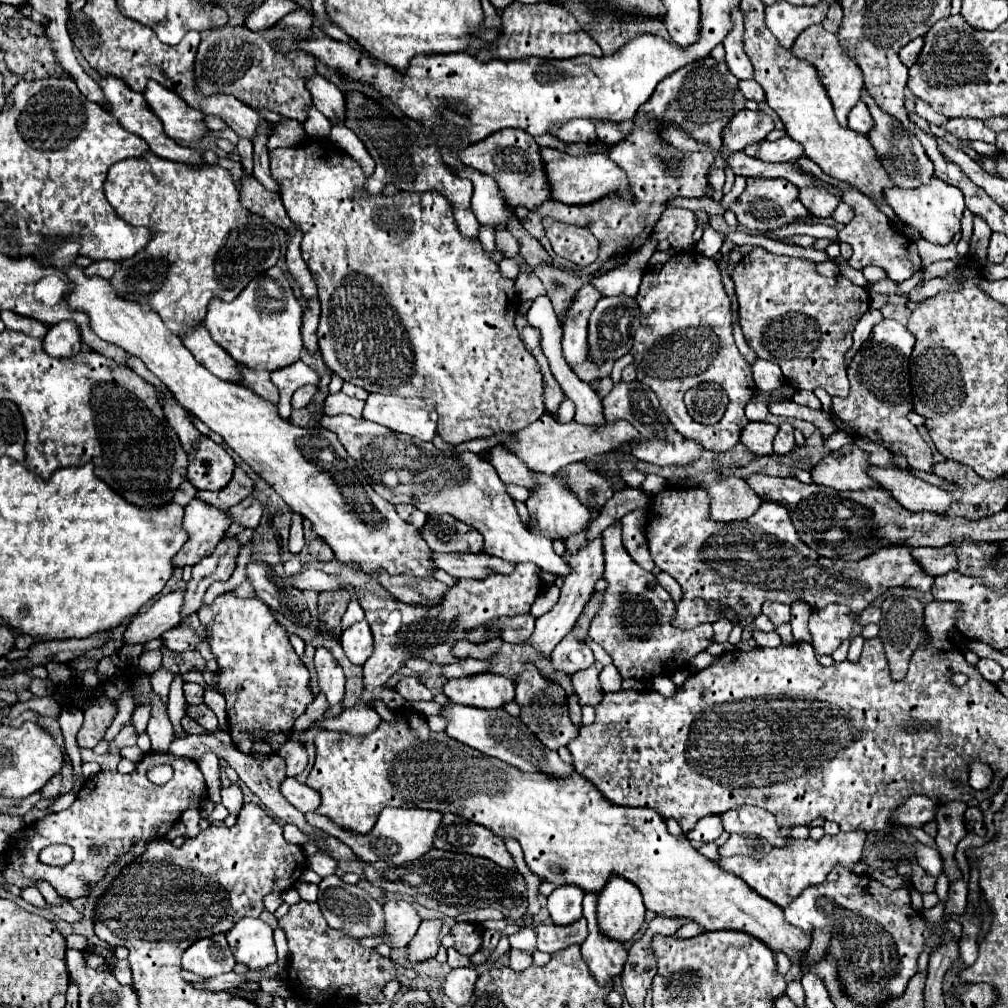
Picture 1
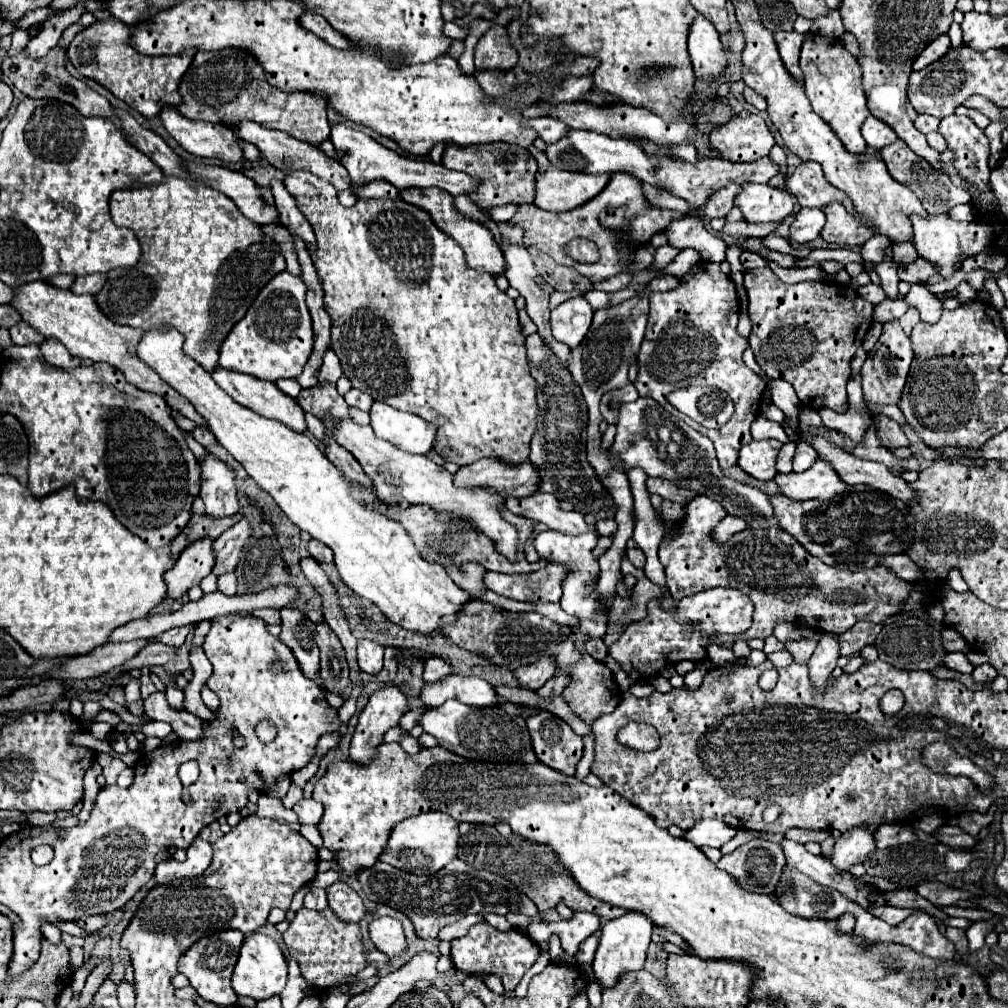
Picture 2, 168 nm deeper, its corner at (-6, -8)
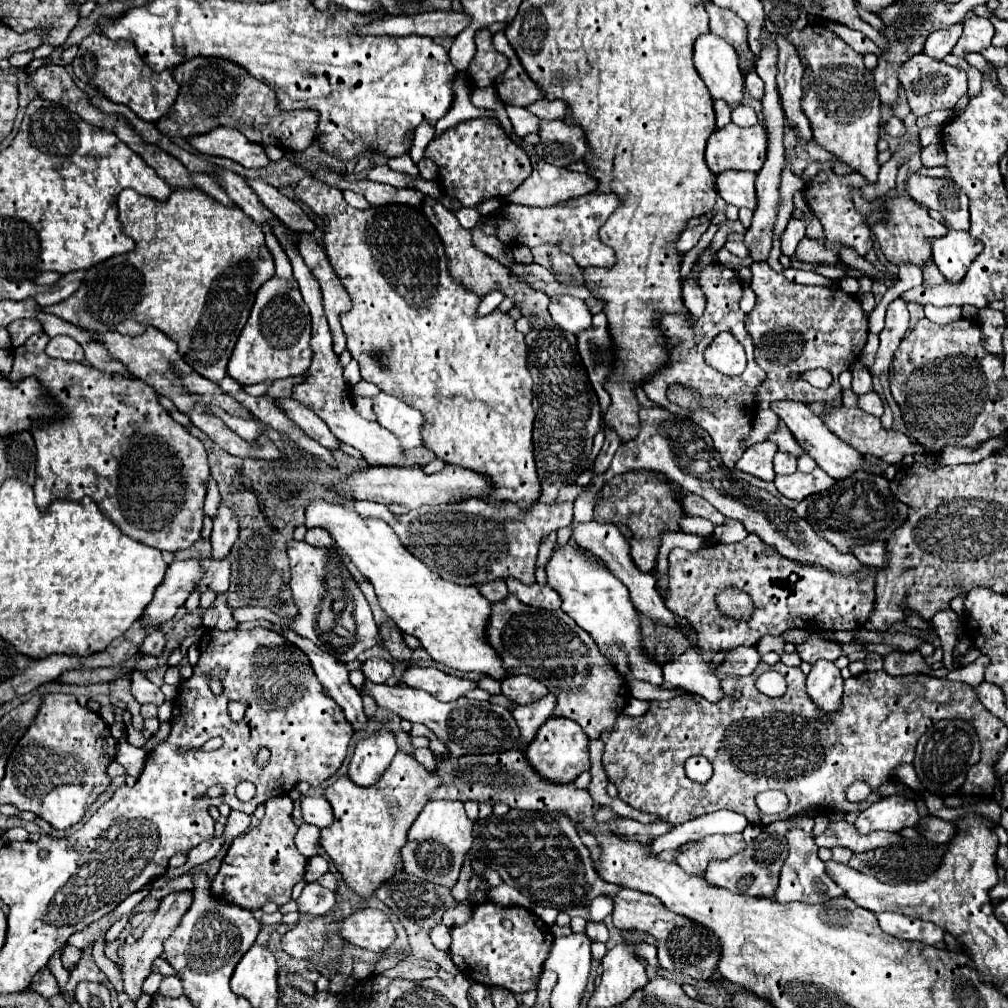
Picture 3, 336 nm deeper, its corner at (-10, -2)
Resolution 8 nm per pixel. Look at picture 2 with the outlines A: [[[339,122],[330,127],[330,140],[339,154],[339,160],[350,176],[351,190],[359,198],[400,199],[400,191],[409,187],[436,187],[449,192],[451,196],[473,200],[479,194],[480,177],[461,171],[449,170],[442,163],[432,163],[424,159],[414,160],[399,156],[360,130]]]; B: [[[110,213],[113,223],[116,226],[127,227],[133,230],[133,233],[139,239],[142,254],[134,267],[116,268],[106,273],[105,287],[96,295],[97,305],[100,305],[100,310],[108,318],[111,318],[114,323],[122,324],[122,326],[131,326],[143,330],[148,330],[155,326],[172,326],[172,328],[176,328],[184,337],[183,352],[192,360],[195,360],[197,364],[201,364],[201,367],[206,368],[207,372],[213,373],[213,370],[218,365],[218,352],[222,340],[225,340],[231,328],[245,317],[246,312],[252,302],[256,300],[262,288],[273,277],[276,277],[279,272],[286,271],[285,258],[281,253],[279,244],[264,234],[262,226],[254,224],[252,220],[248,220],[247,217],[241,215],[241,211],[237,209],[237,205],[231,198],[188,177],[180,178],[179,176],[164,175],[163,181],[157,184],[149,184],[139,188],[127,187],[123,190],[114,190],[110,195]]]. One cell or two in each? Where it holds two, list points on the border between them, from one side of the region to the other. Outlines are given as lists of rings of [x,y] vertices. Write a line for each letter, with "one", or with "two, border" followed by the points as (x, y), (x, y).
A: two, border (400, 190), (385, 180), (377, 179), (365, 183), (356, 193)
B: one

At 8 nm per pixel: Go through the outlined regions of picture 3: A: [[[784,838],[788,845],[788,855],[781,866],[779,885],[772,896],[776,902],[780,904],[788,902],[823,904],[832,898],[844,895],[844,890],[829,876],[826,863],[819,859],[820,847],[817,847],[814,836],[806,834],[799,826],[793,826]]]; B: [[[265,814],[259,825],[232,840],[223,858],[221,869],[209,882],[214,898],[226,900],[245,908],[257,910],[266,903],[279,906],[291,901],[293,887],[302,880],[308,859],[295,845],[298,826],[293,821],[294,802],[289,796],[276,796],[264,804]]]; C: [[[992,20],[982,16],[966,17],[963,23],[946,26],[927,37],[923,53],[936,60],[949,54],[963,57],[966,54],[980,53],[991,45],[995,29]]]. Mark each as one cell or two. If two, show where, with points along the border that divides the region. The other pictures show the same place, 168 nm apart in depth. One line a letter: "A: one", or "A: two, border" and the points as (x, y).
A: one
B: one
C: two, border (962, 23), (961, 33), (956, 44), (950, 50), (951, 53)

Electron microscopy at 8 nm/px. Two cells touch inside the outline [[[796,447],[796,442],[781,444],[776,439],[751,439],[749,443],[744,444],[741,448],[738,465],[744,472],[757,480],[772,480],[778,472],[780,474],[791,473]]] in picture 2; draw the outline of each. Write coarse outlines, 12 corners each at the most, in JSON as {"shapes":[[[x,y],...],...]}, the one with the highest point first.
{"shapes":[[[751,439],[738,465],[757,480],[772,480],[782,447],[776,439]],[[787,442],[779,450],[777,473],[789,474],[796,442]]]}

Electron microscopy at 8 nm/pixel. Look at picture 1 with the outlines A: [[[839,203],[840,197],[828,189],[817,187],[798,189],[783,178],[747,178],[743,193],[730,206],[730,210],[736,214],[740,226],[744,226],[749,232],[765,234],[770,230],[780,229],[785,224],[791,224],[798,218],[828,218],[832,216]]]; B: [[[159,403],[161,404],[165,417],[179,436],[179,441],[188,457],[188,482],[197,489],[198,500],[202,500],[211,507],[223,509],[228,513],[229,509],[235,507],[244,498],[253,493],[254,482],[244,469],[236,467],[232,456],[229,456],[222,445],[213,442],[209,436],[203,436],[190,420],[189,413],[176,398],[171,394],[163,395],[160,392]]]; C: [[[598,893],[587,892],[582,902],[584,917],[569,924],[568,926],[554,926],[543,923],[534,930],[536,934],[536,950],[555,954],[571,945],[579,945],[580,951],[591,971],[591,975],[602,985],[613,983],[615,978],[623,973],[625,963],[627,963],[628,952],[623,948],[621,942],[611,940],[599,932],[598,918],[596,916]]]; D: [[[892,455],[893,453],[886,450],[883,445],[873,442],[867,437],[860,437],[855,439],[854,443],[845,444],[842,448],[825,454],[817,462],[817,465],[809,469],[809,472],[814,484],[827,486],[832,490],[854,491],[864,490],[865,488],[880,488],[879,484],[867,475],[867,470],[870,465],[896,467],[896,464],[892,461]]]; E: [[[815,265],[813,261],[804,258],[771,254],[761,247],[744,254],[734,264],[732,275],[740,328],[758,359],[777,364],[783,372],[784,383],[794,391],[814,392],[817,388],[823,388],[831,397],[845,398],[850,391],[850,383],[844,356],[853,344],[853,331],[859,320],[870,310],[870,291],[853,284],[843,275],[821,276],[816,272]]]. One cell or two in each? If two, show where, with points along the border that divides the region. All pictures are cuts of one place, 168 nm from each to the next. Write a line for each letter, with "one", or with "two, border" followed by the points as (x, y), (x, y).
A: two, border (800, 189), (798, 200), (810, 216)
B: two, border (235, 466), (230, 479), (220, 489), (216, 491), (200, 489), (198, 491)
C: two, border (584, 917), (587, 922), (587, 935), (580, 944), (580, 947)
D: two, border (853, 443), (866, 453), (866, 458), (870, 464)
E: one

